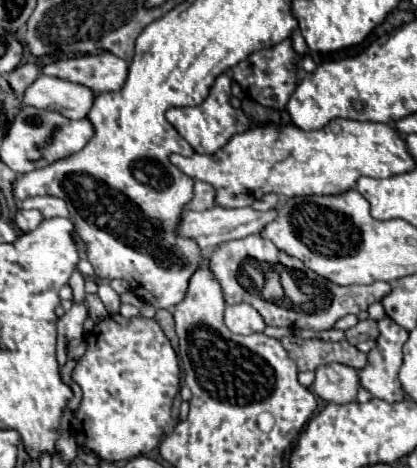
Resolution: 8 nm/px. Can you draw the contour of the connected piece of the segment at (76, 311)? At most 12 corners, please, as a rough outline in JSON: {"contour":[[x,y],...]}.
{"contour":[[74,303],[58,319],[58,363],[66,363],[72,339],[84,333],[88,311]]}

